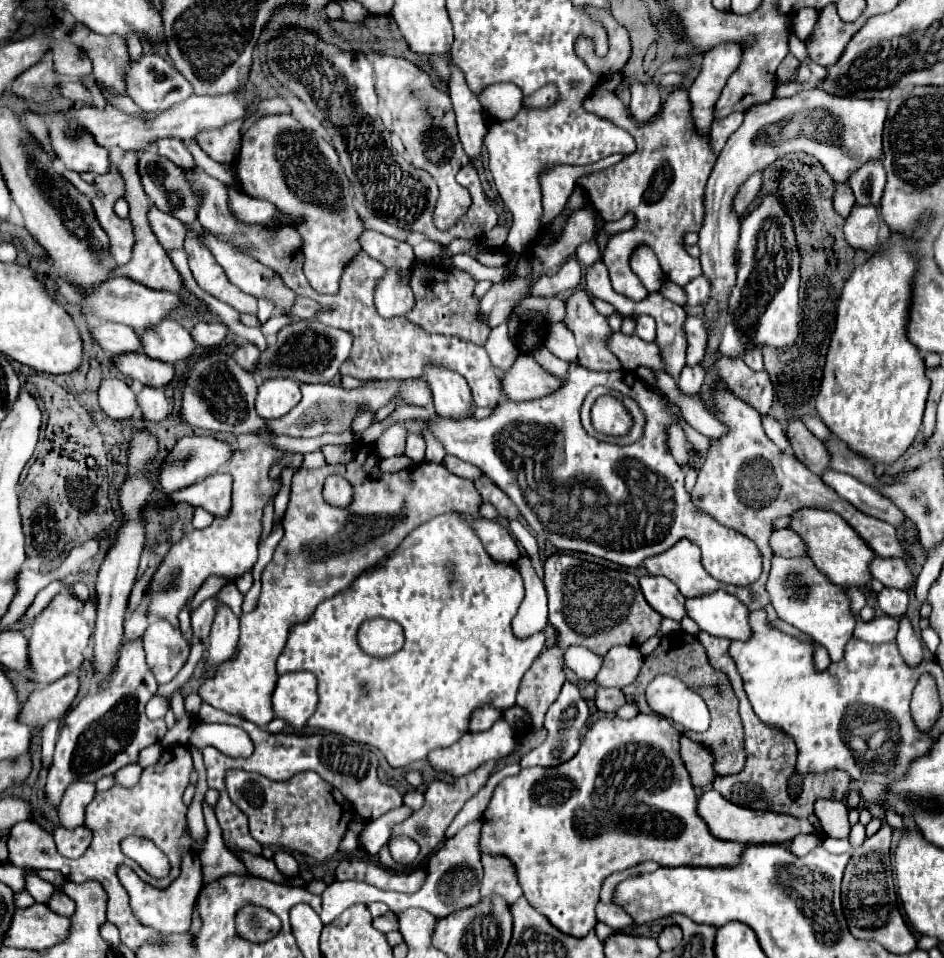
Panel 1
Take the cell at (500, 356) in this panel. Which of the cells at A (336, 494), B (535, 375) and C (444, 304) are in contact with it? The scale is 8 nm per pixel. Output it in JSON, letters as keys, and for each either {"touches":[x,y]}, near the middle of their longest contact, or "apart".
{"A":"apart","B":{"touches":[512,364]},"C":{"touches":[487,337]}}

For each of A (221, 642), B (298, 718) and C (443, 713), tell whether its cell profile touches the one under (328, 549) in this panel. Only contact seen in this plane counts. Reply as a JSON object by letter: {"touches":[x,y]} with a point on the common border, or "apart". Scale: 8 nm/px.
{"A":{"touches":[236,647]},"B":{"touches":[271,697]},"C":{"touches":[351,584]}}

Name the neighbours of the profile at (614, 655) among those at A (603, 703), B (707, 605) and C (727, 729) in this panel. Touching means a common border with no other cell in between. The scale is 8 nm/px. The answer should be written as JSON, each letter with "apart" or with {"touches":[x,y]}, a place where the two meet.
{"A":{"touches":[610,687]},"B":"apart","C":{"touches":[637,675]}}

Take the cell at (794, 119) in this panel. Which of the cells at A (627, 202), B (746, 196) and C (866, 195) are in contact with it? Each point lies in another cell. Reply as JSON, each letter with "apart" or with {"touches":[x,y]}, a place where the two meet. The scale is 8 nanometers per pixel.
{"A":{"touches":[704,194]},"B":{"touches":[736,189]},"C":{"touches":[861,165]}}

